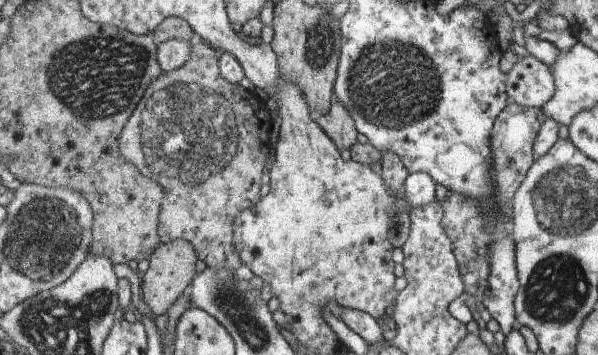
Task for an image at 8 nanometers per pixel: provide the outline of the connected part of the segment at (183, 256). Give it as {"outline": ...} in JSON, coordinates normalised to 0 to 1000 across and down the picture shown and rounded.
{"outline":[[[311,673],[269,685],[254,713],[249,758],[236,775],[234,814],[241,848],[263,890],[281,885],[283,868],[303,839],[331,766],[331,727],[326,693]]]}

